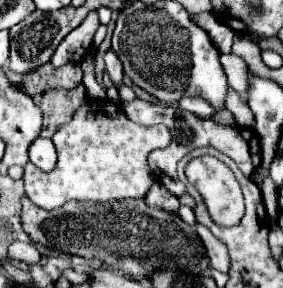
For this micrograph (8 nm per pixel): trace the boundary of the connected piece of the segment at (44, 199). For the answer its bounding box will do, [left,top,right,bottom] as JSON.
[23,101,171,209]

